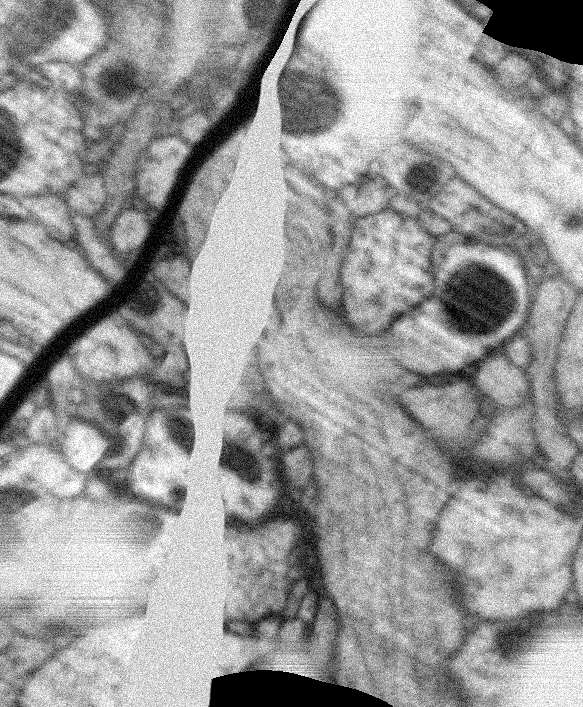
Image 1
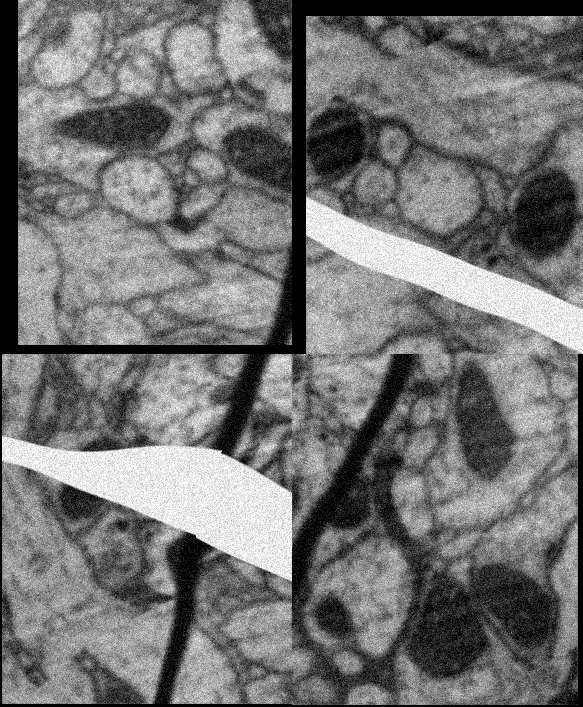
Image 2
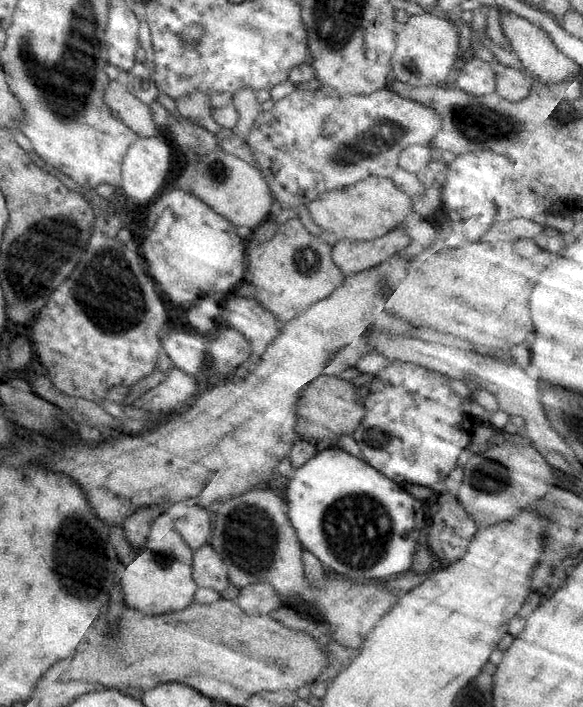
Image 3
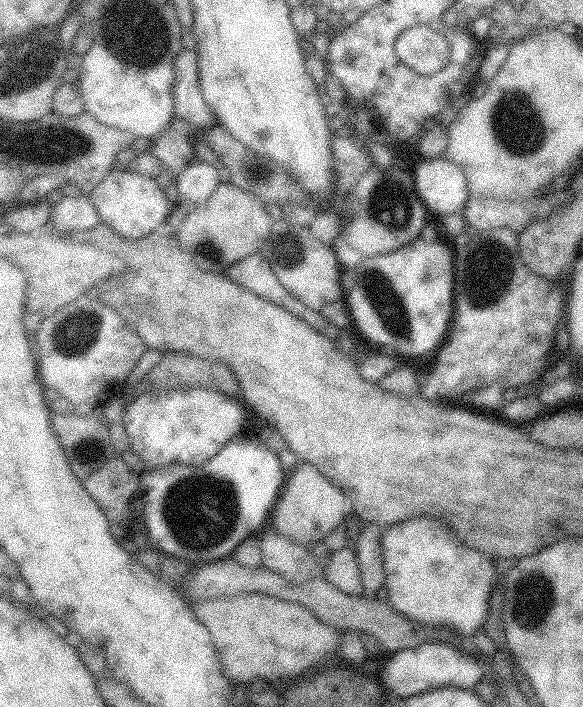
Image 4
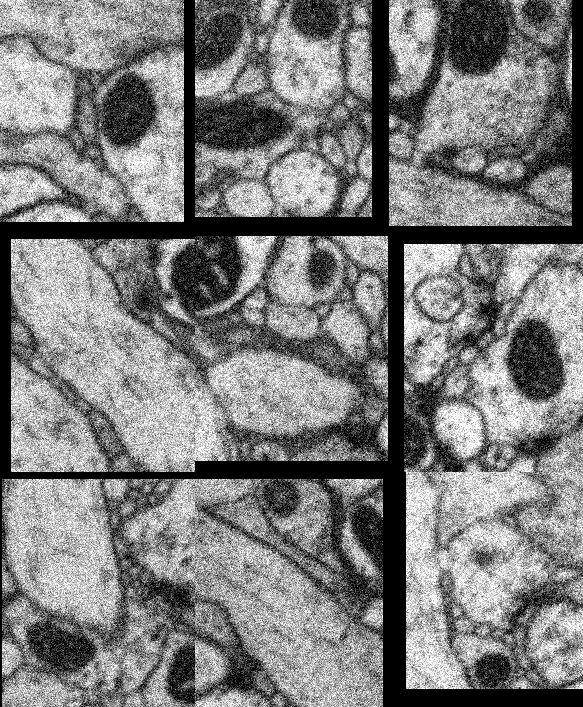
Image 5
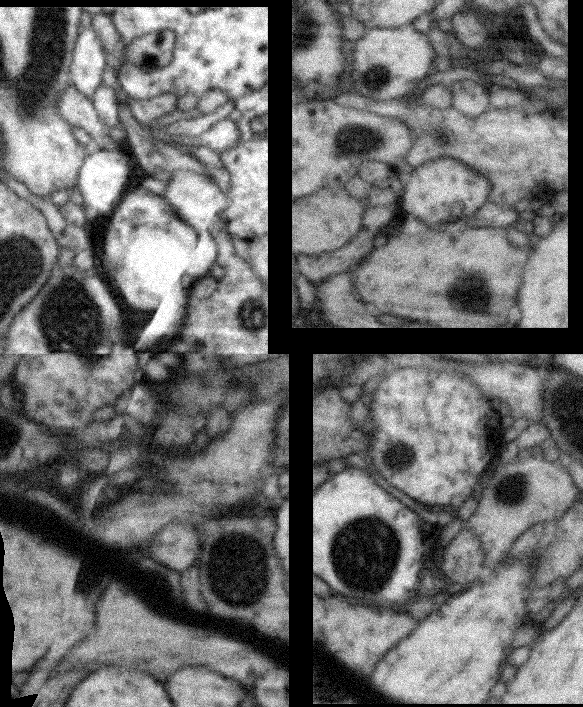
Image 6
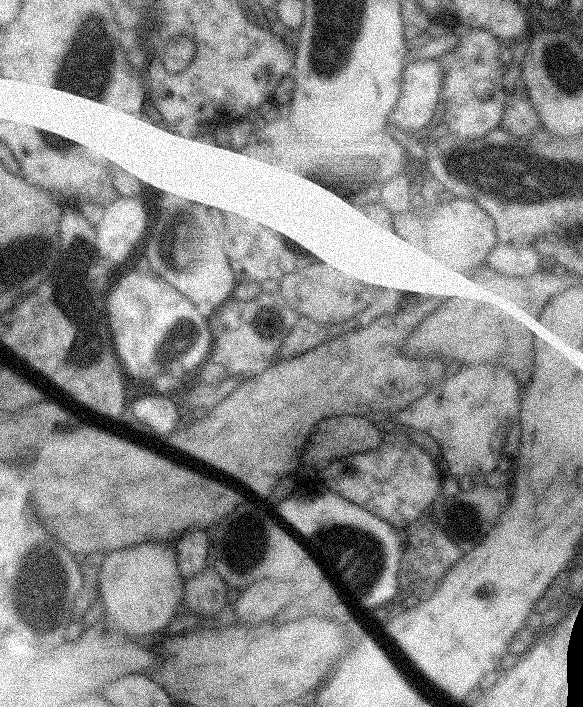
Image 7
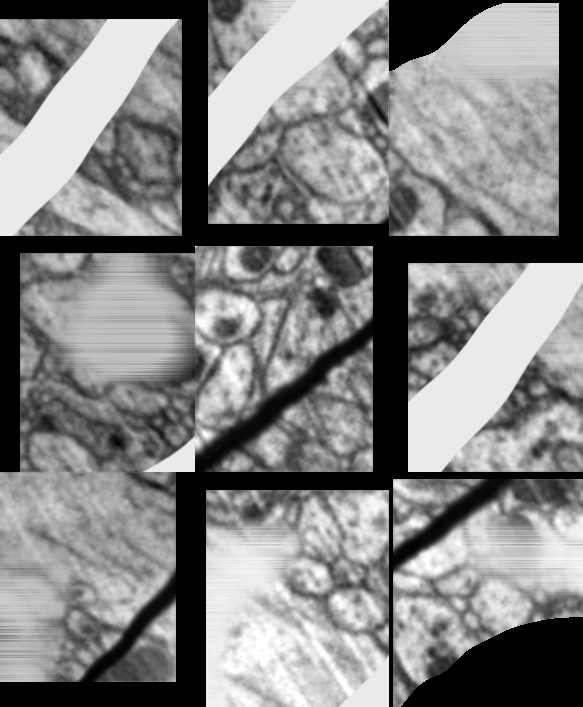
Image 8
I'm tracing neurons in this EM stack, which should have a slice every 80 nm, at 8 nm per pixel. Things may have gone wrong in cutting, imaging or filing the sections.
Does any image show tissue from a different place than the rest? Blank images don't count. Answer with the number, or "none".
8

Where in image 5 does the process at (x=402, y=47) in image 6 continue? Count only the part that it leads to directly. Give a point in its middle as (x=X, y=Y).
(x=365, y=80)

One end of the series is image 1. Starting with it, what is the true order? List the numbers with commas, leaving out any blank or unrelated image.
1, 4, 5, 7, 2, 3, 6

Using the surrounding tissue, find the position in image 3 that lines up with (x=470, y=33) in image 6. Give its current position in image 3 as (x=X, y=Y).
(x=510, y=22)

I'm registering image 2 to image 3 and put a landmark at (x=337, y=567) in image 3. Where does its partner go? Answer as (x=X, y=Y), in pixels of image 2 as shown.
(x=212, y=555)

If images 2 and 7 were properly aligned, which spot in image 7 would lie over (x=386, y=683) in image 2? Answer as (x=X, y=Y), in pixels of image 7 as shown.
(x=130, y=392)

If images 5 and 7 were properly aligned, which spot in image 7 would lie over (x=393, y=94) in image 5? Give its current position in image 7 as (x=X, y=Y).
(x=150, y=381)

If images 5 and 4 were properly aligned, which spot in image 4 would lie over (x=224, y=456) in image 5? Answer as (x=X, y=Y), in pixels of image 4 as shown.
(x=225, y=702)

